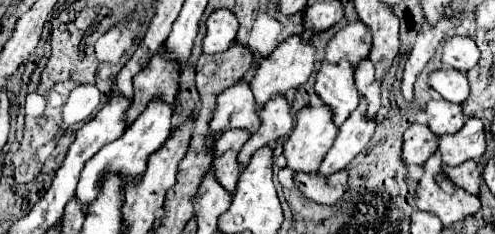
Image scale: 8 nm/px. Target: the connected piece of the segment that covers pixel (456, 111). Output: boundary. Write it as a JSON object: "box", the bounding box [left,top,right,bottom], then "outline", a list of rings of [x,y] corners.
{"box":[425,99,465,137],"outline":[[[437,99],[437,101],[429,101],[427,109],[425,109],[427,117],[429,117],[429,129],[441,137],[445,133],[457,133],[463,125],[465,125],[465,115],[463,115],[463,107],[461,105],[453,105],[445,99]]]}

